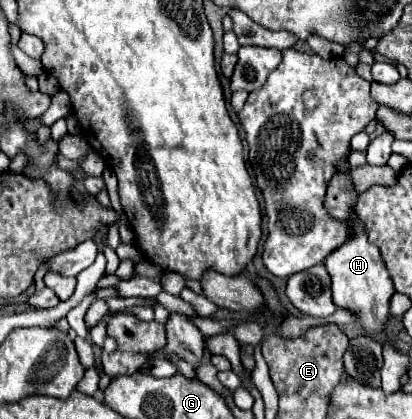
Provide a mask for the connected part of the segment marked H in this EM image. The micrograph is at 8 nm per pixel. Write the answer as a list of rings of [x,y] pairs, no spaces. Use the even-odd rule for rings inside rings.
[[[356,215],[348,219],[352,225],[352,241],[348,245],[342,245],[330,257],[326,257],[324,265],[332,277],[332,295],[334,295],[334,305],[348,309],[356,321],[366,329],[368,335],[384,331],[390,315],[390,297],[394,295],[394,285],[392,279],[382,263],[380,251],[368,243],[368,237],[364,237],[364,227],[360,221],[356,221]]]

